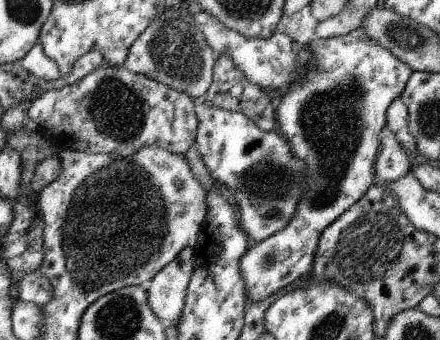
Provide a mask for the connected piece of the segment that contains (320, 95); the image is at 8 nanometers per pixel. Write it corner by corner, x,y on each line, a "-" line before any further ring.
362,27
344,36
327,39
316,37
307,45
314,54
315,63
307,69
309,73
306,79
284,87
285,90
275,95
278,133
290,143
295,157
306,163
306,192
289,225
260,244
254,243
243,257
242,271
250,302
263,301
296,279
310,278
314,255
324,230
360,202
374,185
375,164
382,148
382,133
387,126
387,110
396,99
402,97
407,82
414,75
406,62
400,61
390,50
372,40

